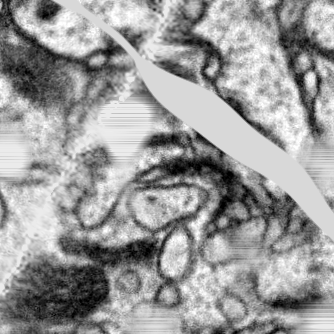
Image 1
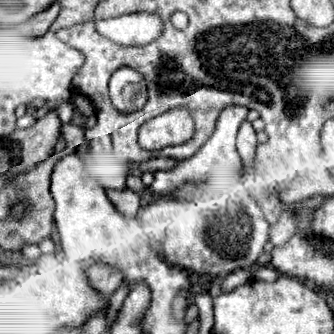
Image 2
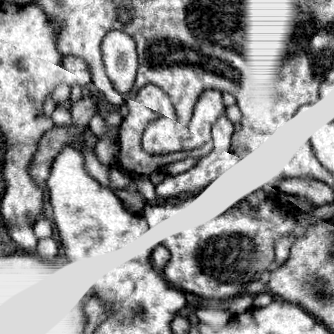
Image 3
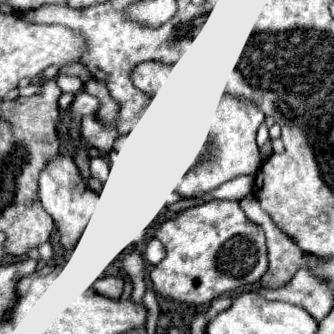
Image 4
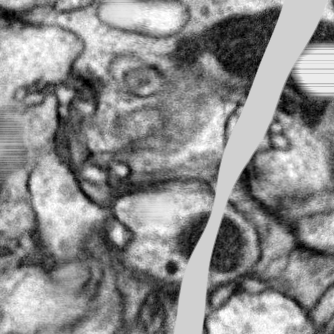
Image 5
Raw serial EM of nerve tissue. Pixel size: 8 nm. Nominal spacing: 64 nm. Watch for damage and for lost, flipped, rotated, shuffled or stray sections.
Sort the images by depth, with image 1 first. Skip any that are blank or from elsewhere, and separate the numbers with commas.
1, 3, 2, 5, 4

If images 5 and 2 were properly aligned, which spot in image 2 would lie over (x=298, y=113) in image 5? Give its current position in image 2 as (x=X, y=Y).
(x=279, y=107)

